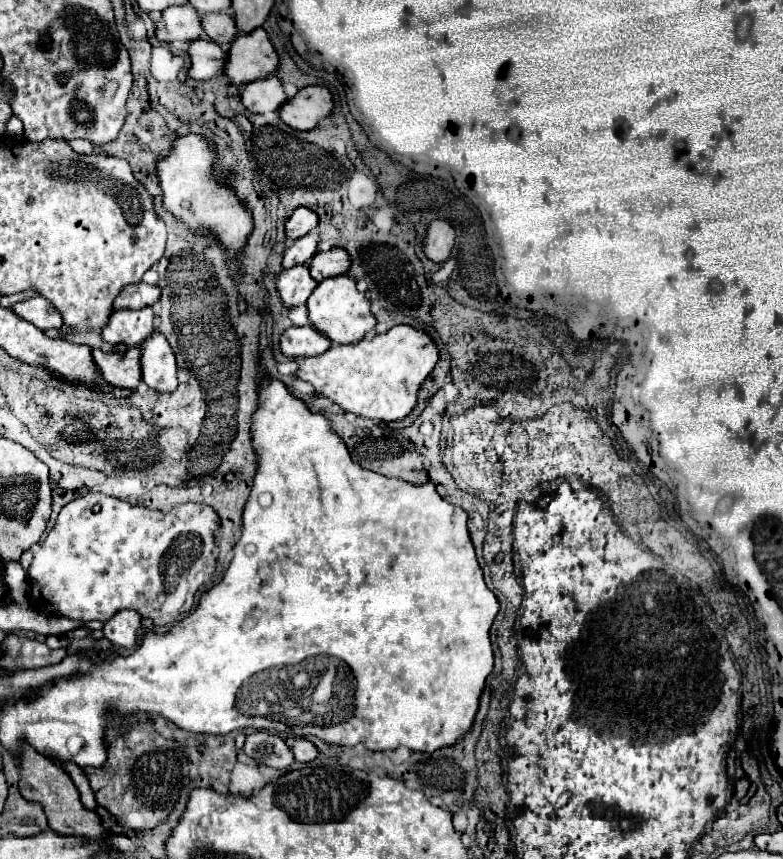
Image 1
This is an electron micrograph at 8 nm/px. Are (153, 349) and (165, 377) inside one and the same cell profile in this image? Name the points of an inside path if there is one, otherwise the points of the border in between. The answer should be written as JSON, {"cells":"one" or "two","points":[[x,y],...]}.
{"cells":"one","points":[[162,366],[167,375]]}

